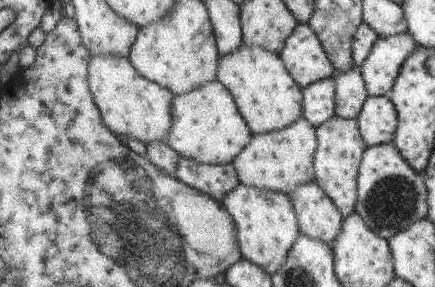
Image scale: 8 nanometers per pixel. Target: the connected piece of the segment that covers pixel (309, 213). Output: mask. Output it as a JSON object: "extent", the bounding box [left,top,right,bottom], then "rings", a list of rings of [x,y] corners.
{"extent":[288,182,343,248],"rings":[[[313,182],[295,187],[288,196],[295,208],[300,233],[331,248],[341,231],[343,217],[327,194]]]}

